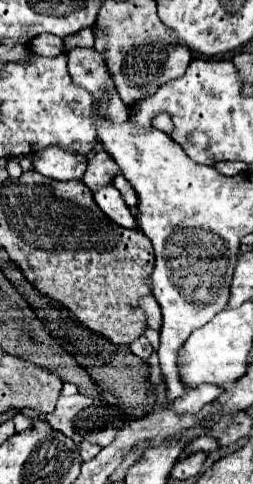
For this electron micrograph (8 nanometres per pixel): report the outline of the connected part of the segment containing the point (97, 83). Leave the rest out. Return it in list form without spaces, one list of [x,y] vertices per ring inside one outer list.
[[[73,49],[67,53],[69,57],[69,73],[71,79],[85,87],[91,89],[91,93],[97,97],[97,105],[101,101],[101,87],[103,89],[113,89],[113,79],[107,71],[107,65],[95,49]]]

